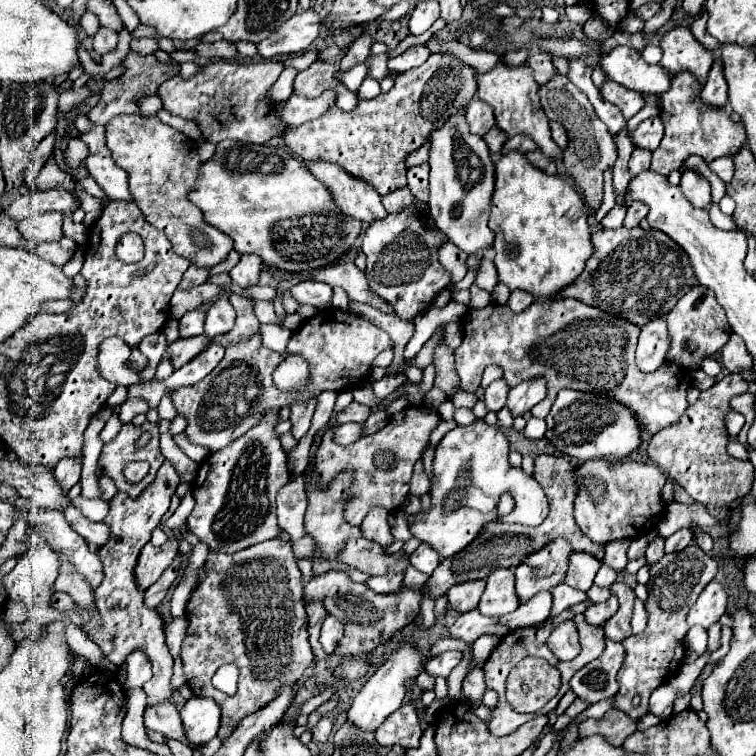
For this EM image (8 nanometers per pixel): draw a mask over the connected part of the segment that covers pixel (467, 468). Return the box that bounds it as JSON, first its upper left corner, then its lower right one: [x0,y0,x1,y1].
[410,420,548,558]

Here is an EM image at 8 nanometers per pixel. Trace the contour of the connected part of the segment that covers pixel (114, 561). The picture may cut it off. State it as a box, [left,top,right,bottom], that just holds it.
[90,460,180,704]

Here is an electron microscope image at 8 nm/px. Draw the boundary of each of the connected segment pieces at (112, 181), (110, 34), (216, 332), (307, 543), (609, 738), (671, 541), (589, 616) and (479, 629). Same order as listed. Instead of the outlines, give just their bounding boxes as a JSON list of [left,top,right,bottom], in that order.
[[80,124,130,200],[94,26,118,54],[204,298,236,338],[294,536,314,558],[578,708,636,746],[666,528,692,552],[584,596,618,626],[448,610,508,644]]

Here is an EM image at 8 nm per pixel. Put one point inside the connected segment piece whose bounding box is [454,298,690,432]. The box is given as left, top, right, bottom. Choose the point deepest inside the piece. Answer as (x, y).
(572, 345)

